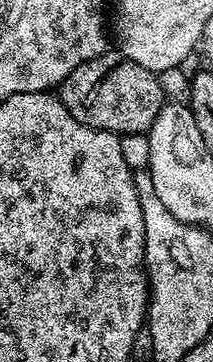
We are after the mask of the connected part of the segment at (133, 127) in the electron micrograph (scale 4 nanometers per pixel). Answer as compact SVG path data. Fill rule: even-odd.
M108 50L97 58L77 66L69 78L65 78L57 89L57 95L63 101L65 110L77 122L90 128L100 128L119 136L144 134L150 132L160 108L165 103L160 77L137 66L133 58L118 50Z

